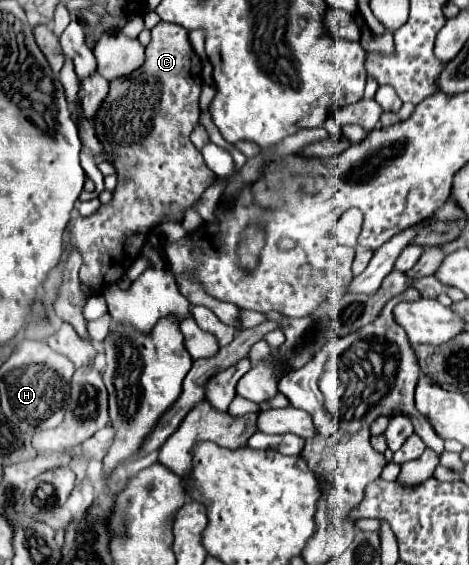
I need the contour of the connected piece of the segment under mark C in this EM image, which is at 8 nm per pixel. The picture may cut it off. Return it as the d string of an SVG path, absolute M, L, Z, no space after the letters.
M158 22L152 28L152 40L146 46L146 62L142 70L136 70L128 78L116 78L110 82L110 92L96 114L94 128L106 152L114 156L118 186L114 188L112 200L108 204L100 206L98 212L88 218L74 216L66 228L68 240L80 250L84 258L84 264L80 268L80 280L82 292L86 296L98 294L106 286L116 284L128 272L132 262L140 256L146 234L164 220L180 222L184 210L192 206L214 182L214 172L204 166L201 152L190 141L190 134L200 118L198 96L202 90L202 80L196 76L200 74L200 70L200 58L190 46L188 30L178 24Z

